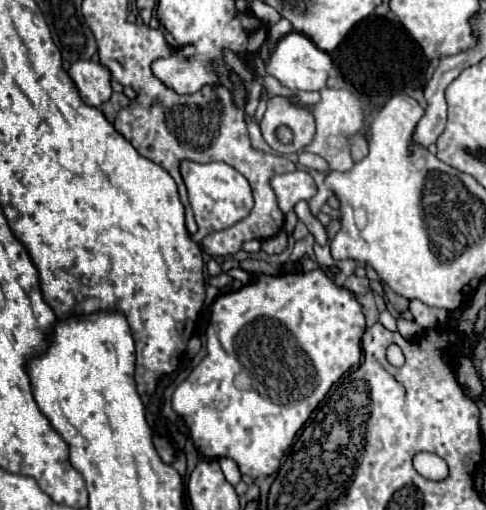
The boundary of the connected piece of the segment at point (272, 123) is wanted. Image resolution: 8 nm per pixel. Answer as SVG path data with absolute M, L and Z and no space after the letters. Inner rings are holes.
M269 96L267 112L261 122L261 134L265 142L279 154L291 154L299 152L309 144L313 138L313 112L311 106L305 106L301 102L293 102L287 96ZM279 126L289 126L293 130L293 142L291 144L279 144L275 138L275 130Z

